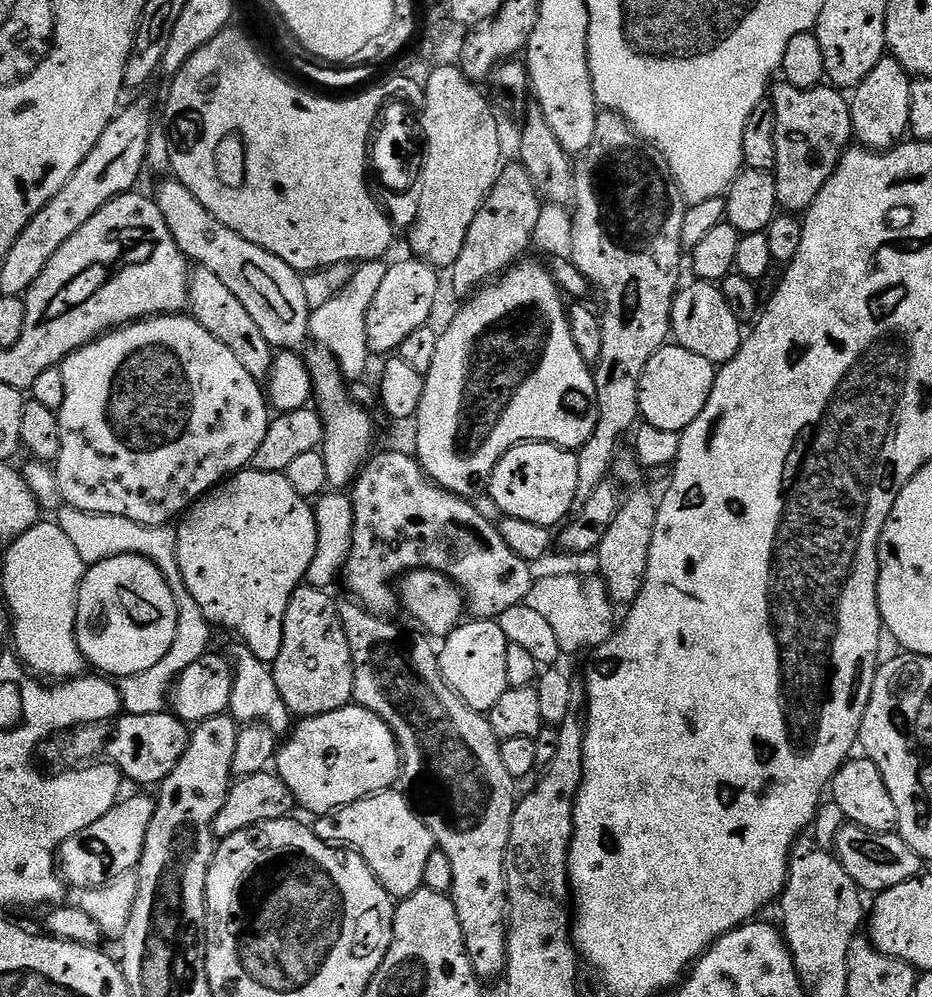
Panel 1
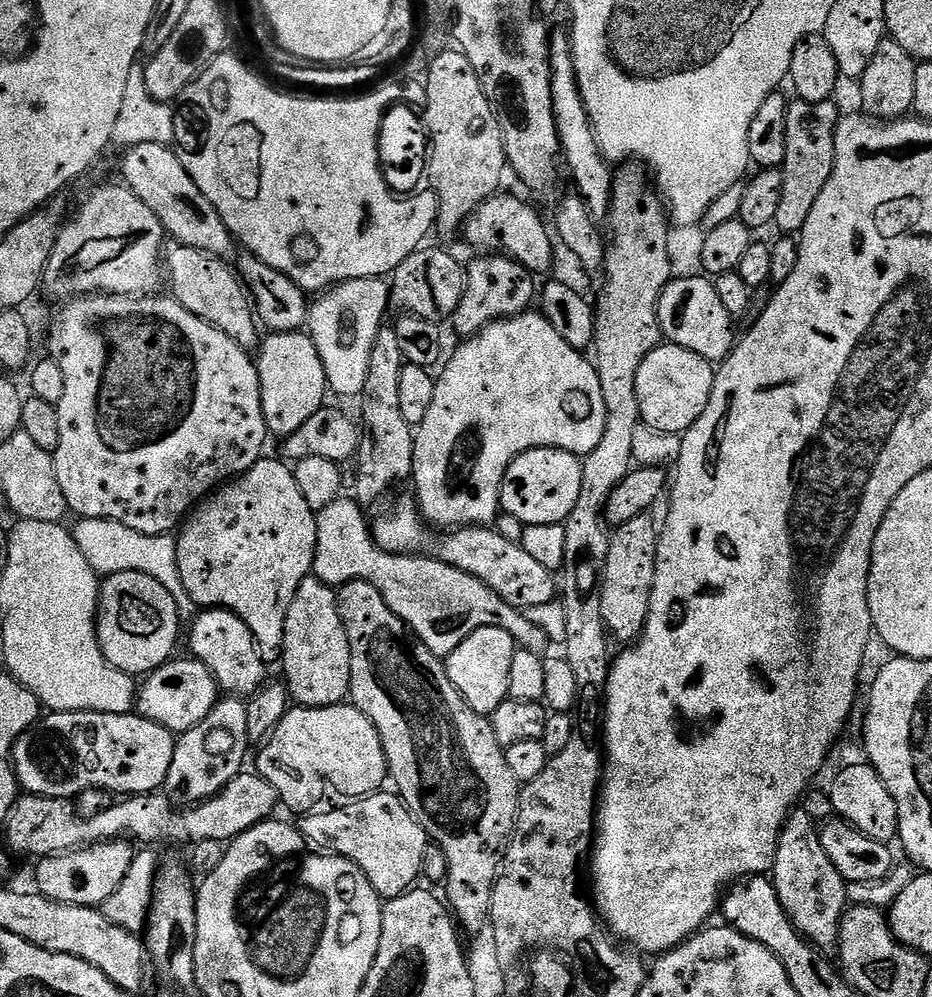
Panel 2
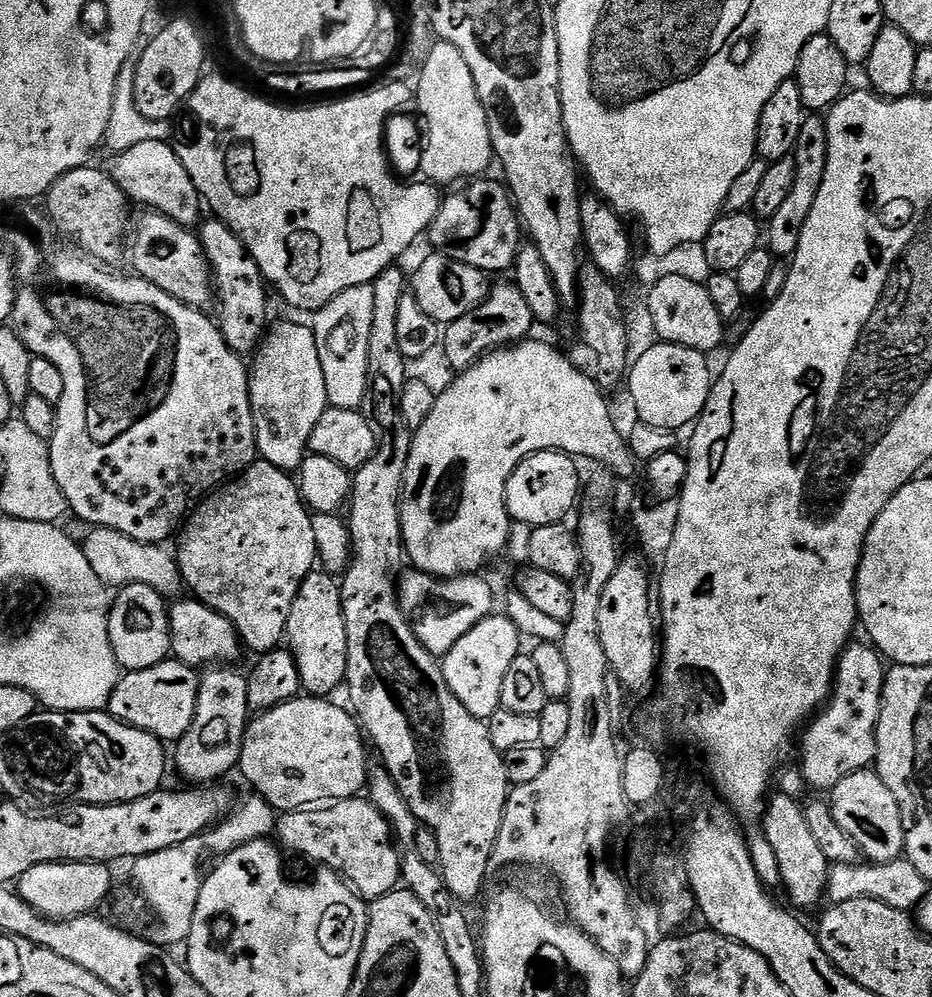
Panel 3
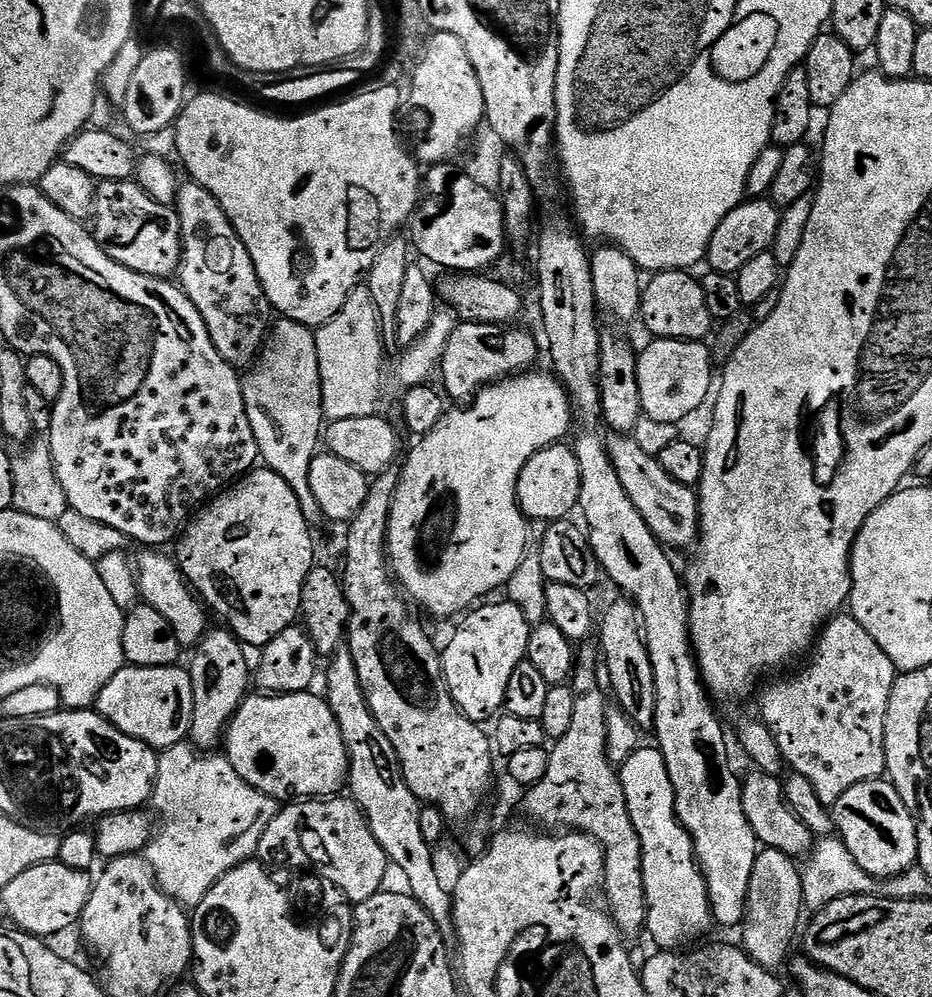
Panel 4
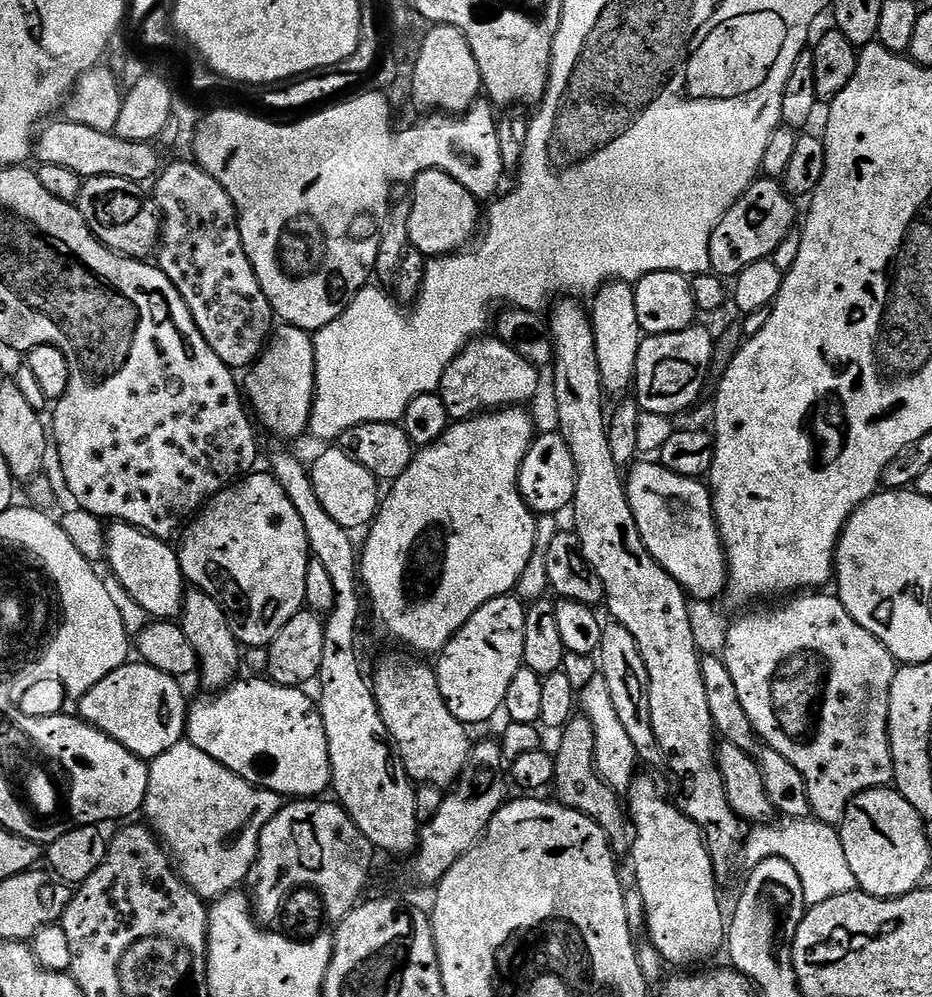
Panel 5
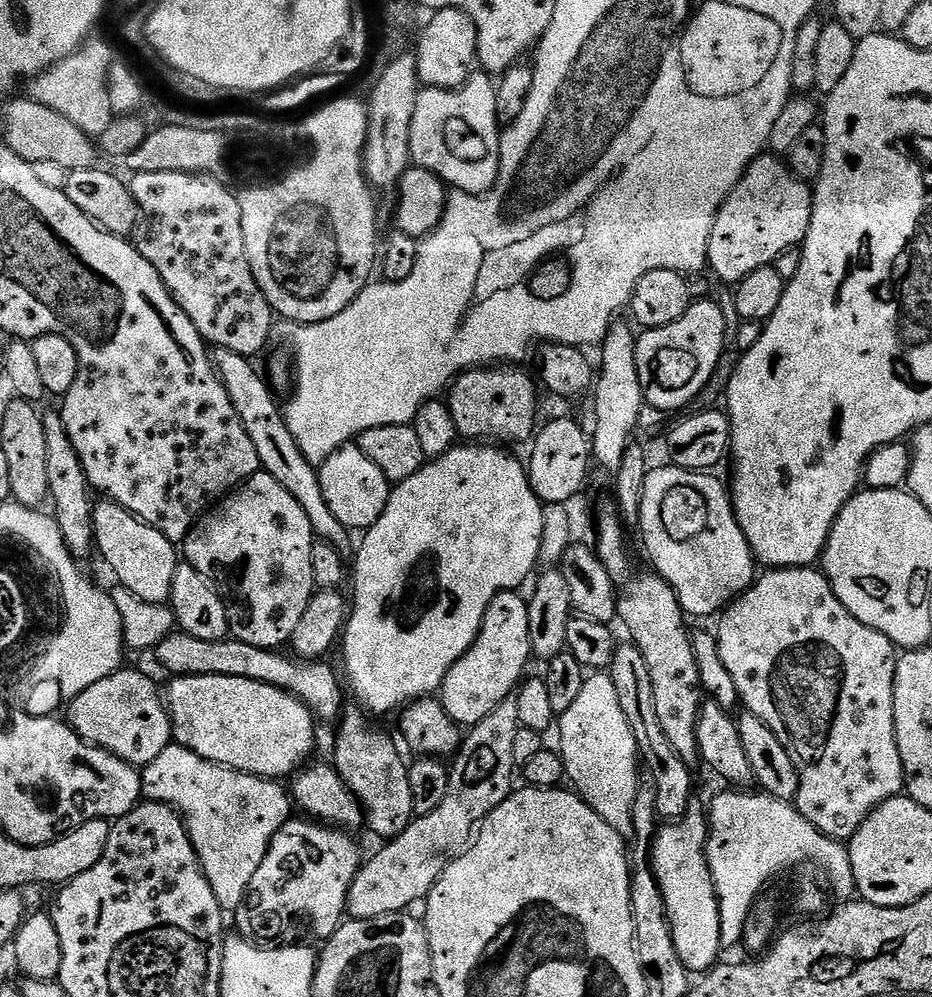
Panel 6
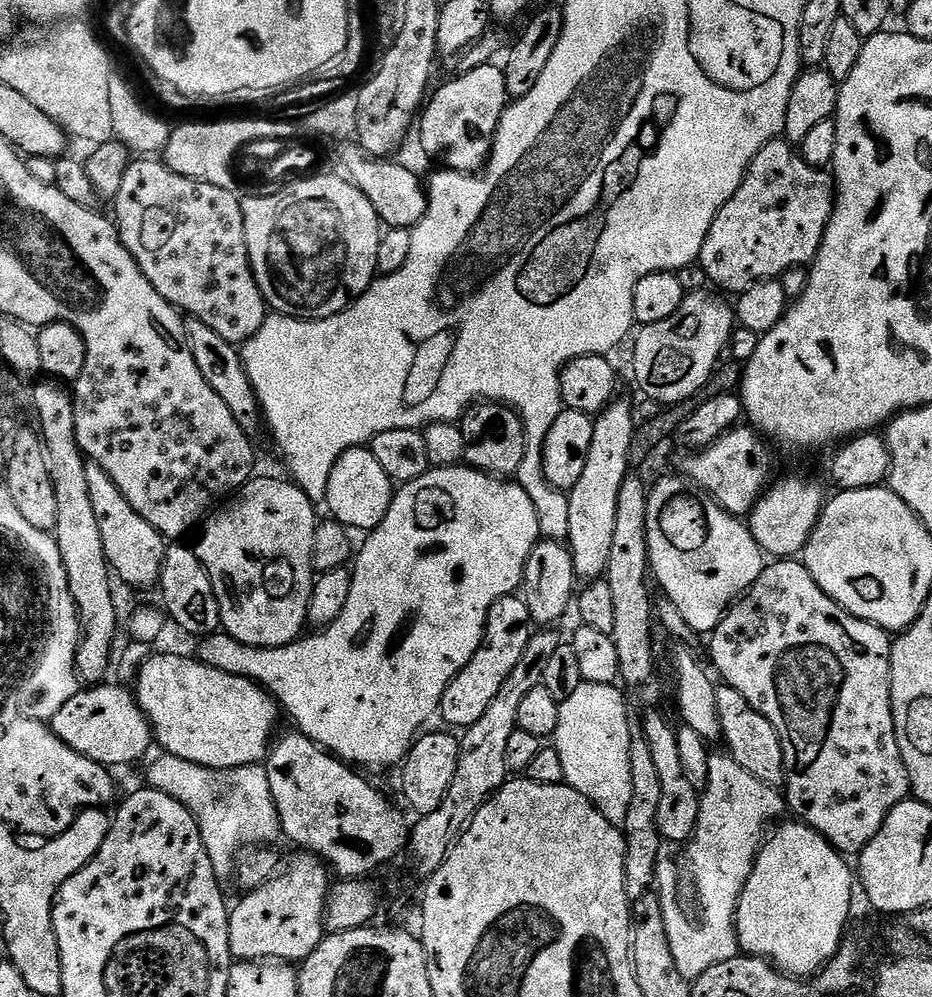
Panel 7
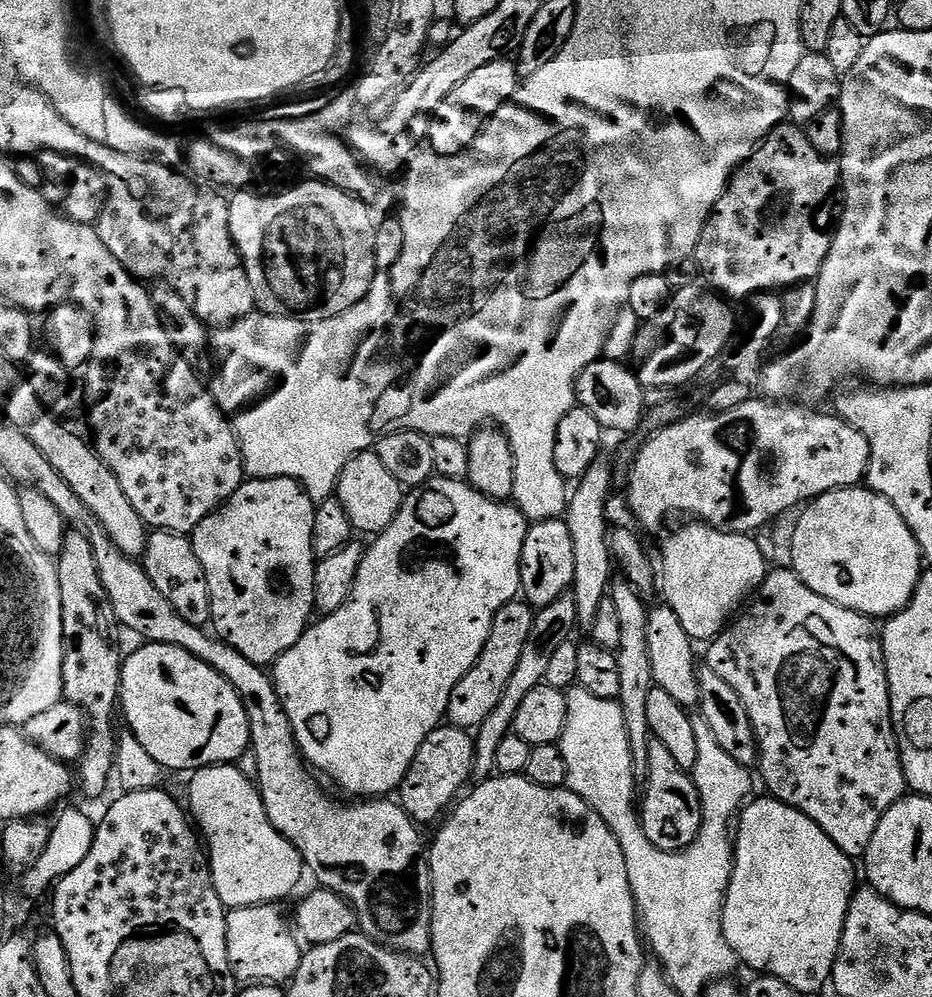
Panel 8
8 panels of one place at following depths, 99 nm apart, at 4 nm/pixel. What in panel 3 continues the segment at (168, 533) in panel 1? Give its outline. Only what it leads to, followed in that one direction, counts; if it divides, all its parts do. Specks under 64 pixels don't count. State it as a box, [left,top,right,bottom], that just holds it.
[82,527,185,598]

